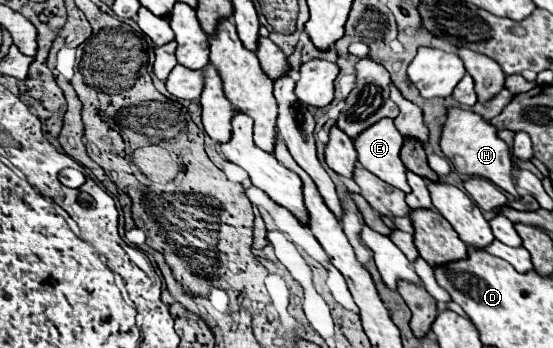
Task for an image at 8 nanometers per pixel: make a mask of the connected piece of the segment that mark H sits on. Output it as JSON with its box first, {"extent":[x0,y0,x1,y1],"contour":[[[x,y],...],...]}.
{"extent":[440,108,520,200],"contour":[[[450,108],[448,120],[442,128],[440,148],[444,156],[454,164],[454,170],[468,176],[480,176],[496,184],[500,190],[506,190],[516,200],[520,200],[520,194],[516,190],[516,184],[512,180],[512,162],[510,162],[510,150],[508,144],[496,134],[496,128],[486,122],[480,114],[472,110],[462,108]]]}

